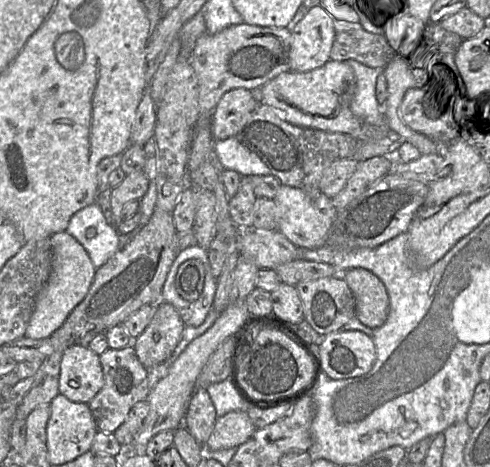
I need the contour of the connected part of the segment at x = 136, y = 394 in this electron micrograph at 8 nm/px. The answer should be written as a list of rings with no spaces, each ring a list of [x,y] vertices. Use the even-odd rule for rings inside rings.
[[[132,346],[123,349],[108,348],[99,355],[99,359],[104,375],[104,386],[89,402],[89,408],[98,430],[114,433],[126,420],[133,405],[147,399],[151,391],[149,371],[141,364]]]

